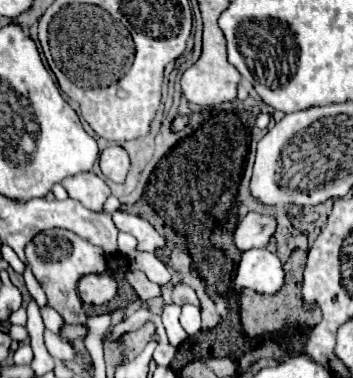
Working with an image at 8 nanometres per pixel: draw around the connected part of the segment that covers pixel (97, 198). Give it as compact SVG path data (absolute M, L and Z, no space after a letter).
M90 172L64 178L62 186L68 190L70 198L82 202L90 210L102 210L102 204L111 195L111 190L105 181Z

